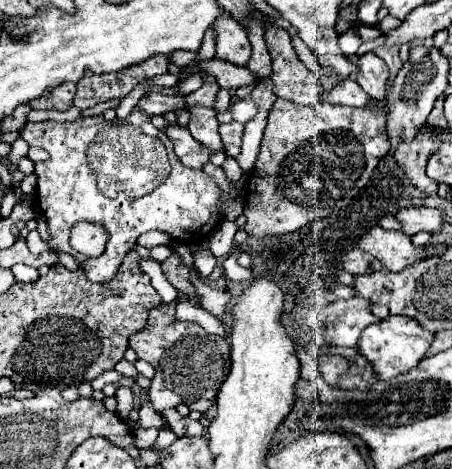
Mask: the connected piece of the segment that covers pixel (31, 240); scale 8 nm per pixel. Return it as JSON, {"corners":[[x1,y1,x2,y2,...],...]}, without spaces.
{"corners":[[32,230,29,232,26,238,26,243,29,250,35,254,49,250,48,244,42,240,42,238,36,230]]}

